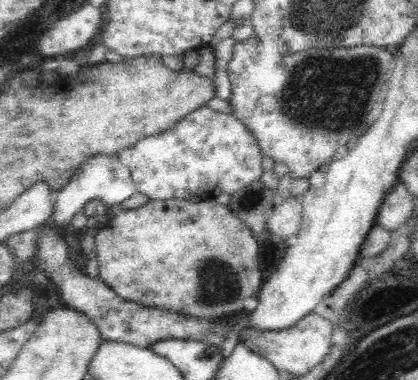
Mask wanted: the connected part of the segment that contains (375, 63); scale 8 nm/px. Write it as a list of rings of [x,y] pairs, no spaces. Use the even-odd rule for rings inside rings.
[[[255,35],[245,40],[236,41],[234,43],[234,54],[232,60],[228,62],[229,81],[231,84],[231,95],[229,104],[231,104],[231,114],[233,114],[242,124],[246,125],[246,129],[256,137],[262,156],[270,156],[274,162],[284,162],[289,169],[291,178],[307,178],[312,172],[318,170],[318,167],[325,162],[330,162],[332,156],[336,154],[336,150],[340,146],[349,146],[356,137],[358,128],[364,124],[366,114],[370,110],[374,110],[374,106],[378,105],[378,100],[382,100],[382,90],[385,87],[387,78],[398,50],[398,45],[393,49],[382,46],[350,46],[350,48],[306,48],[300,52],[291,52],[291,54],[280,54],[278,50],[272,48],[272,44],[262,44],[260,38]]]

